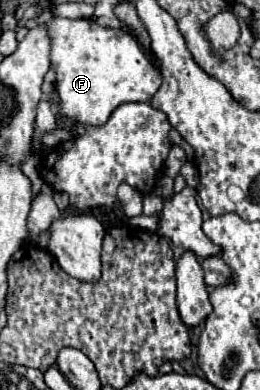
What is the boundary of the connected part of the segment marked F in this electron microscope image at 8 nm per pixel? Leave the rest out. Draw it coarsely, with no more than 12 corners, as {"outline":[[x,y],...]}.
{"outline":[[55,16],[61,114],[101,126],[161,74],[125,30]]}

